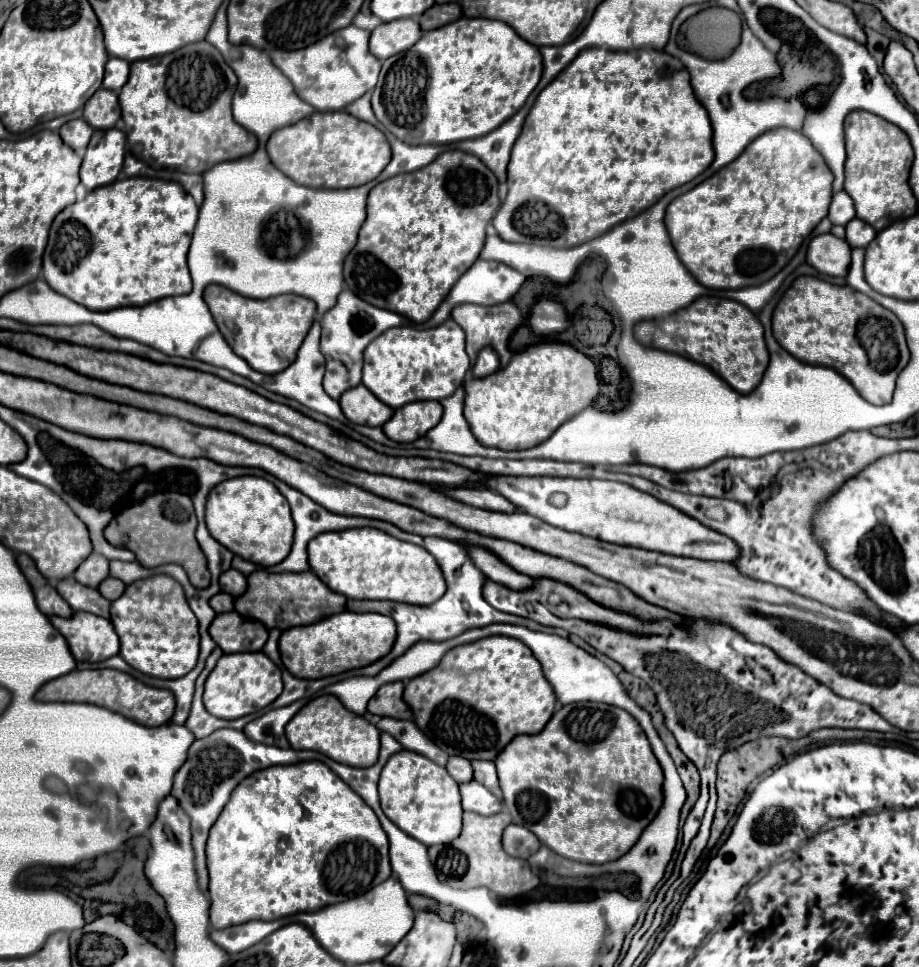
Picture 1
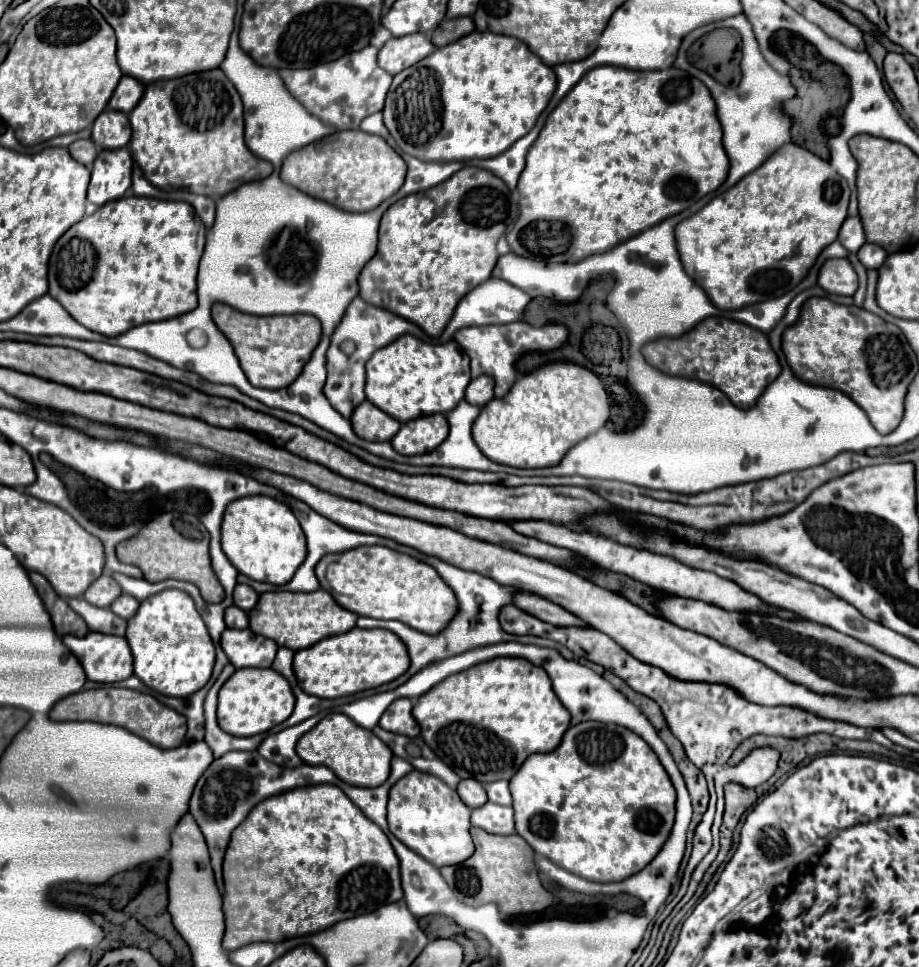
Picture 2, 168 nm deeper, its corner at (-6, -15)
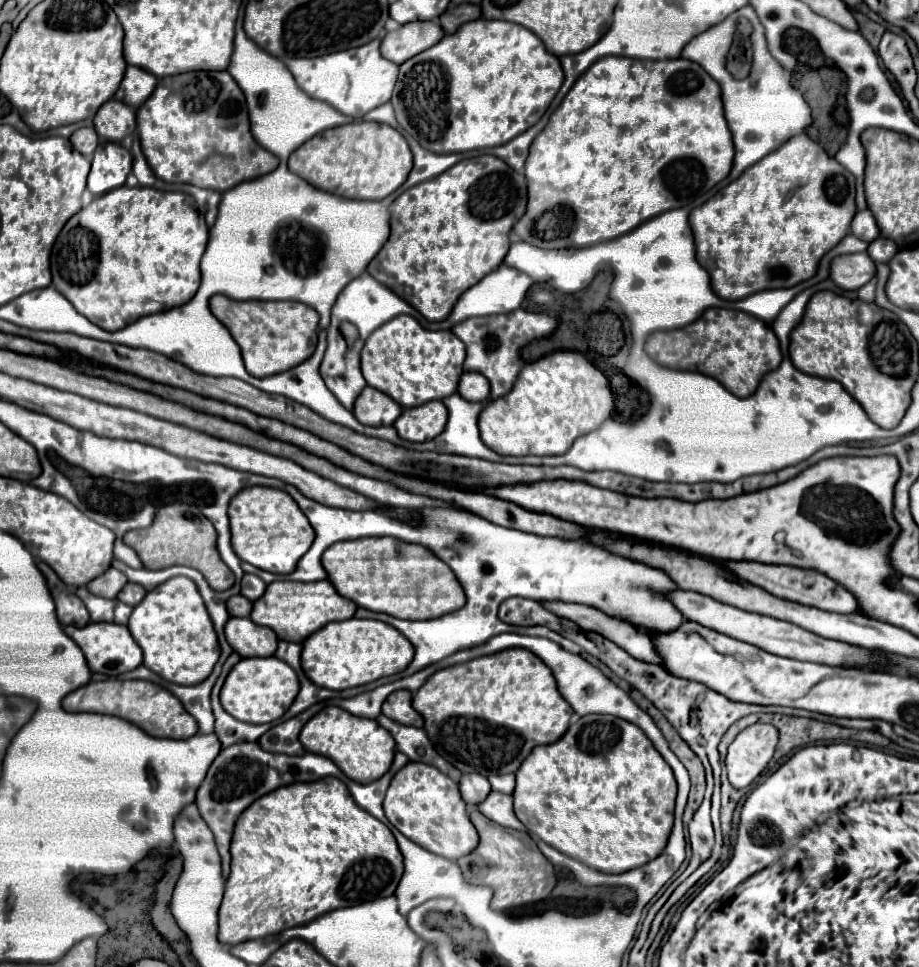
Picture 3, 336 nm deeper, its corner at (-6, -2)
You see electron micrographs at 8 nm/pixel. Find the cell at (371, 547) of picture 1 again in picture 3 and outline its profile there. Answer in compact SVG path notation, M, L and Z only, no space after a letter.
M394 538L344 540L344 542L332 544L324 552L322 566L328 574L328 580L334 582L334 588L338 590L338 594L342 594L344 598L350 598L356 606L362 606L374 612L386 612L402 620L434 620L438 616L444 616L464 606L466 596L454 572L440 558L436 558L428 548L422 548L420 544L404 544Z

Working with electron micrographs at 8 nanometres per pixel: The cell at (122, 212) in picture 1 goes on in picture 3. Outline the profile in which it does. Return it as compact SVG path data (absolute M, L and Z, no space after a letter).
M120 186L94 198L64 224L50 256L52 286L92 324L110 332L122 330L142 316L164 312L194 298L200 286L198 264L206 250L206 242L208 226L188 194L144 186Z

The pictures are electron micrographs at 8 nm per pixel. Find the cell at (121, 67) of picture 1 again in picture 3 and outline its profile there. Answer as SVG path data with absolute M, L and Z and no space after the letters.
M128 66L124 80L120 82L118 92L114 94L116 100L126 102L132 108L138 108L154 90L158 78L138 66Z

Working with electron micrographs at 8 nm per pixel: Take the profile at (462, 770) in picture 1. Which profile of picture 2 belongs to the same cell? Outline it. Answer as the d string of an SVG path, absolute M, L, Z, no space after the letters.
M464 779L464 781L460 781L460 785L458 785L456 791L458 791L458 795L464 799L464 803L466 803L470 809L476 809L476 807L480 807L480 805L484 805L484 803L488 801L482 783L478 783L478 781L474 781L474 779Z

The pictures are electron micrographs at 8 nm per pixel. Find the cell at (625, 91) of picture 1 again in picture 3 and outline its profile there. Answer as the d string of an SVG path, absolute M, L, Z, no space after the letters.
M606 56L594 62L570 88L570 92L564 96L560 106L552 112L546 128L538 138L534 138L530 146L530 154L526 158L524 176L528 182L528 206L524 216L514 224L514 232L520 236L522 242L528 242L538 248L584 248L598 242L606 242L612 238L618 238L642 222L672 210L682 208L690 204L698 194L704 194L712 186L716 186L720 180L724 180L732 168L734 158L734 144L732 134L726 126L726 118L722 112L722 100L720 100L720 86L716 80L712 80L696 62L686 58L674 58L674 60L634 60L624 56Z

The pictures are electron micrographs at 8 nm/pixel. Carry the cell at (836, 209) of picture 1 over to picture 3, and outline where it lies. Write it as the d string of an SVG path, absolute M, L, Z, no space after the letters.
M860 210L854 214L854 218L850 222L850 234L854 234L856 238L860 238L864 242L872 242L874 238L878 238L878 226L876 226L870 210Z

